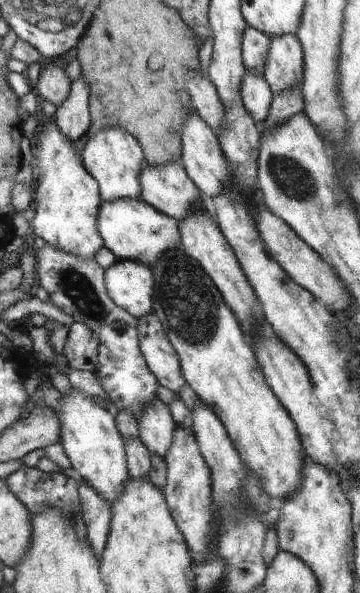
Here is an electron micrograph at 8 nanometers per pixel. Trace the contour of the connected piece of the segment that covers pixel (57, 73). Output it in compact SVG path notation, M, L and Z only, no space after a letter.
M57 65L42 67L37 85L33 86L35 94L44 101L59 107L70 92L70 80L65 70Z

